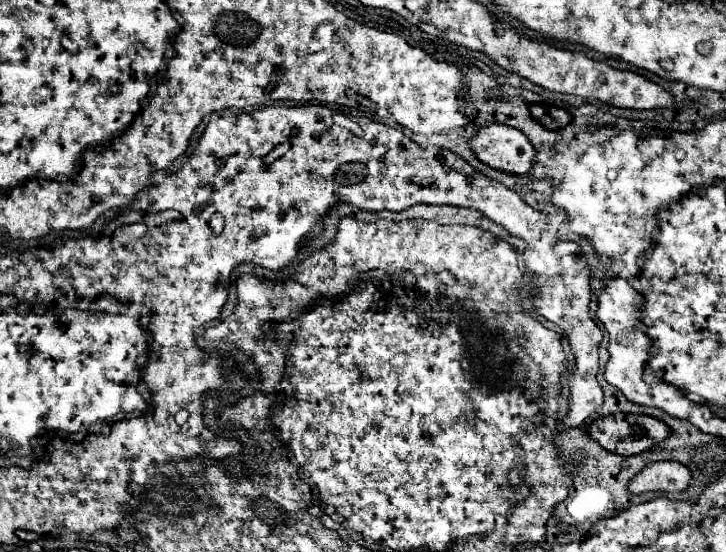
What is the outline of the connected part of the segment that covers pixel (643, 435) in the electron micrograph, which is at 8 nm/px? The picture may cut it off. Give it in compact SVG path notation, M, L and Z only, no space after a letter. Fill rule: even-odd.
M614 413L598 417L590 429L590 437L604 449L620 455L636 455L652 449L670 435L670 427L648 415Z

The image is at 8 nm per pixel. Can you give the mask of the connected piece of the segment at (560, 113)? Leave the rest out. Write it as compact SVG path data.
M532 105L530 113L546 129L562 129L572 121L572 115L566 109L552 107L552 105Z

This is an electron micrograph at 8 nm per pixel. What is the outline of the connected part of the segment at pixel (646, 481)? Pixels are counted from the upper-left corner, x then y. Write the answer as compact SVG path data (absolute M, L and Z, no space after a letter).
M658 461L646 465L628 485L628 491L634 495L646 491L666 491L666 493L682 493L688 489L692 473L688 467L676 461Z

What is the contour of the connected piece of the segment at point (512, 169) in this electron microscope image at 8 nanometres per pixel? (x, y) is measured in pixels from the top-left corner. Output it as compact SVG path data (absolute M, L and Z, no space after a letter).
M502 123L482 127L476 137L470 139L470 145L482 163L500 171L522 175L522 171L530 171L534 165L536 151L528 137Z

